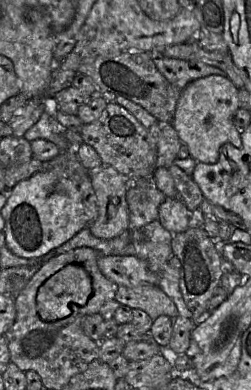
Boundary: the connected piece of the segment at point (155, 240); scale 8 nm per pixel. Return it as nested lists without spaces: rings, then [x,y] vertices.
[[[158,220],[147,224],[146,226],[144,226],[144,228],[142,228],[140,231],[137,232],[137,234],[142,234],[142,237],[143,237],[141,239],[139,238],[139,240],[133,240],[133,242],[129,242],[128,234],[129,233],[123,233],[122,235],[116,238],[113,238],[111,240],[102,240],[94,237],[90,232],[89,227],[87,226],[84,229],[82,229],[80,232],[78,232],[69,241],[59,246],[58,248],[51,250],[49,253],[47,253],[45,256],[43,256],[40,259],[50,260],[51,258],[54,258],[60,255],[60,253],[63,254],[73,249],[87,247],[87,248],[92,248],[98,251],[101,255],[137,256],[140,259],[147,262],[149,270],[155,275],[157,275],[158,279],[159,279],[159,275],[165,269],[165,265],[170,259],[170,264],[174,268],[178,268],[179,274],[180,274],[180,261],[176,256],[173,255],[173,251],[172,251],[173,235],[170,232],[168,232],[160,224]]]

